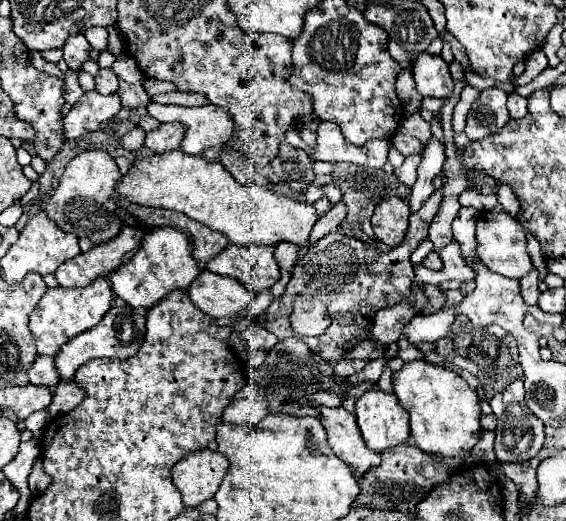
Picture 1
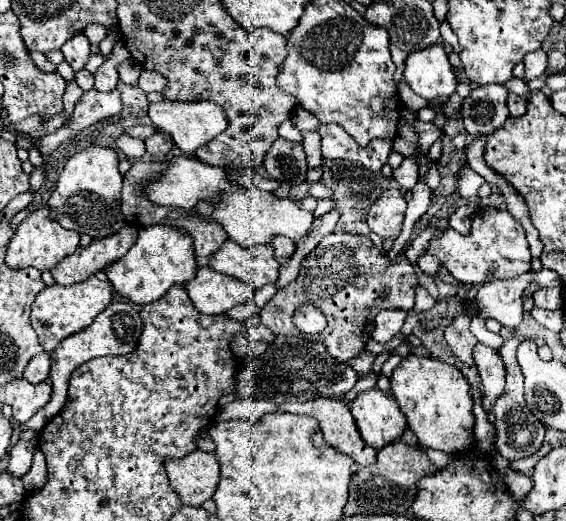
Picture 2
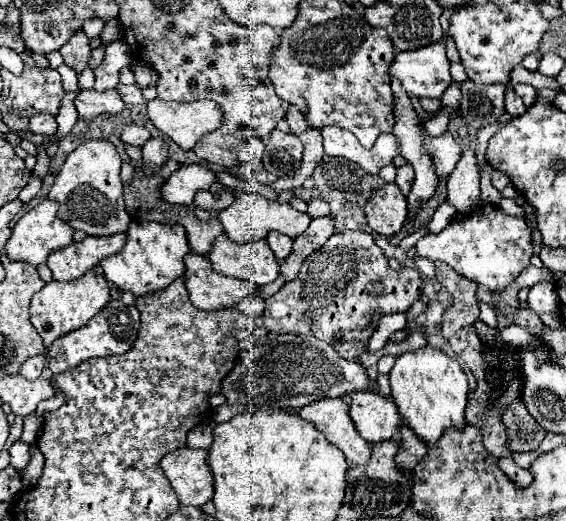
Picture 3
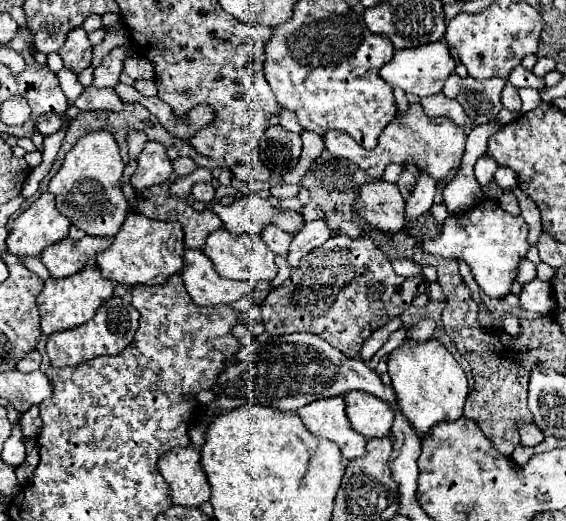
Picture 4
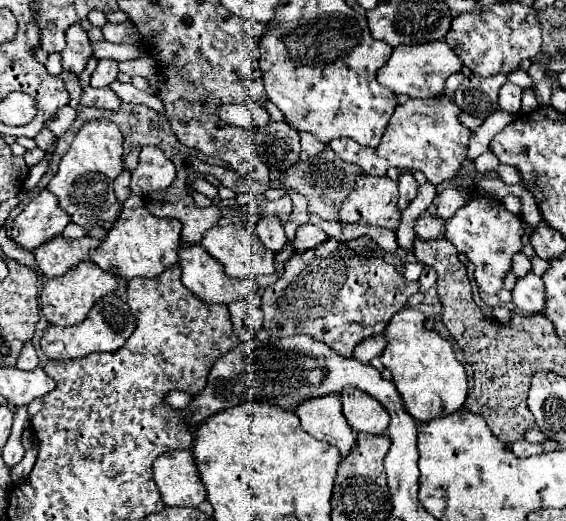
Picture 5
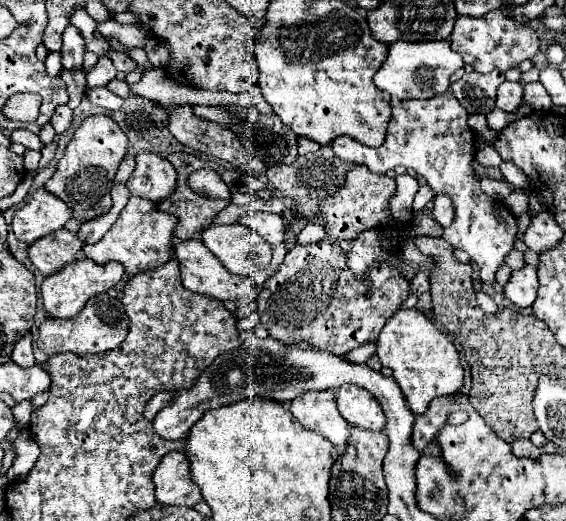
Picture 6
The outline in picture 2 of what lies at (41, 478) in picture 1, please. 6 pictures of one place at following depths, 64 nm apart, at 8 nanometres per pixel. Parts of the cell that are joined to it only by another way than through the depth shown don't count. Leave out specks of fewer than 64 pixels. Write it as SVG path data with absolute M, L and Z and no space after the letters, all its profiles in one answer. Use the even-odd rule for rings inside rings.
M38 450L38 452L34 454L34 462L32 462L30 472L22 478L26 492L34 492L34 490L38 492L38 488L46 484L46 478L48 478L48 476L46 476L46 462L44 462L44 454Z

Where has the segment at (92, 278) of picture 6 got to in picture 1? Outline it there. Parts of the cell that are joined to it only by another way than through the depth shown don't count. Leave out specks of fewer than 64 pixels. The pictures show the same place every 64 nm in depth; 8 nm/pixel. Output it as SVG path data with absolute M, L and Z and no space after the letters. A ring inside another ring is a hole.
M98 278L86 288L50 288L38 302L38 308L30 314L30 330L40 356L56 356L60 348L74 336L96 326L104 314L112 308L112 288L104 278Z

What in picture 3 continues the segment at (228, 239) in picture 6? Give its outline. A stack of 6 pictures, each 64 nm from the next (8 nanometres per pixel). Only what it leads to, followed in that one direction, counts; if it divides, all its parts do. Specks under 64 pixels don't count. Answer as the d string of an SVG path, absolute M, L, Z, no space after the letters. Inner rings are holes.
M226 234L216 238L208 254L212 268L224 276L250 280L256 286L270 284L278 278L278 262L266 240L252 244L236 244Z

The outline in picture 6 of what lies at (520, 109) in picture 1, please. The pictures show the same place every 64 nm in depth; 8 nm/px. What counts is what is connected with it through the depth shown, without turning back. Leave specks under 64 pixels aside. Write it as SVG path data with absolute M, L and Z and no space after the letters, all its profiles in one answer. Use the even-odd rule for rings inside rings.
M504 82L498 88L498 98L496 106L506 110L506 112L516 112L522 106L522 96L524 96L524 86L520 82Z

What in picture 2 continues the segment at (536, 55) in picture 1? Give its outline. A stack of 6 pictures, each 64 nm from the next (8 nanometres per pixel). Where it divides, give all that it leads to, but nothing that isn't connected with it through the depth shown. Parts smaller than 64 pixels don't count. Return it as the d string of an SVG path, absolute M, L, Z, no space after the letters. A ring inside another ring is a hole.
M538 48L536 52L528 54L528 56L524 58L524 66L526 66L524 82L530 82L530 80L538 78L538 76L546 70L546 66L548 66L548 56L546 56L546 52L544 52L542 48Z

